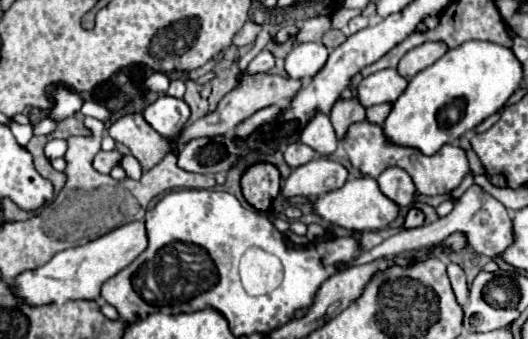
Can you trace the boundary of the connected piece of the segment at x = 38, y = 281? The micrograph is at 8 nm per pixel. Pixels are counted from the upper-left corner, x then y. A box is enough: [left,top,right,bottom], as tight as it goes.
[16,220,148,304]

